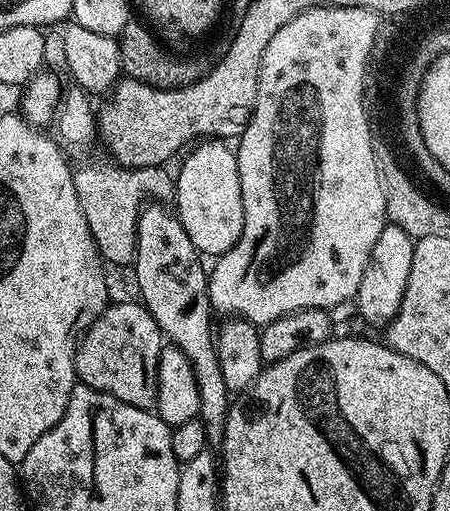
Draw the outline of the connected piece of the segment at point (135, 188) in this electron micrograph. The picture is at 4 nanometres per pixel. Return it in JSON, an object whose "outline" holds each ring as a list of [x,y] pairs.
{"outline":[[[113,160],[90,161],[73,170],[76,199],[80,199],[80,211],[88,219],[90,234],[98,255],[103,262],[129,266],[134,259],[138,214],[151,199],[166,203],[173,198],[174,181],[165,168],[153,165],[147,169],[123,169]]]}

